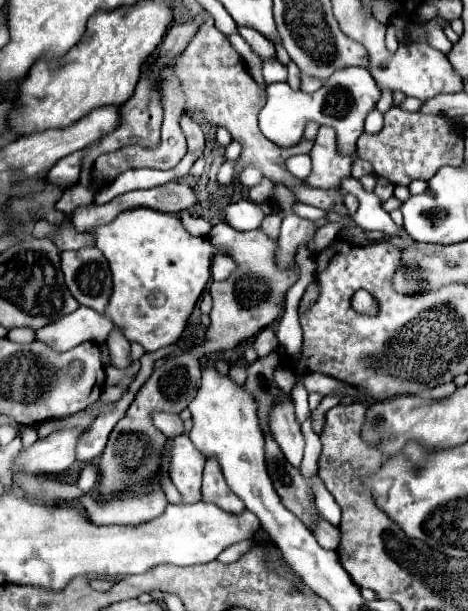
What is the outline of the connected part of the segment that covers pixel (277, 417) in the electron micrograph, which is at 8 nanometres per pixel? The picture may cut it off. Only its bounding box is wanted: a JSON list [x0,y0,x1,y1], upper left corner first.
[270,399,304,467]

